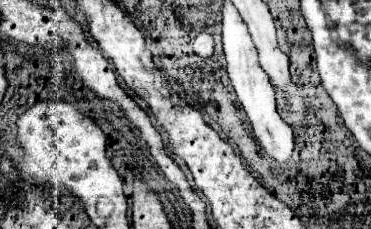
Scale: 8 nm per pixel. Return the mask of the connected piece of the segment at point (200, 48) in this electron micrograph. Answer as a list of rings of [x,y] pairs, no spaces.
[[[201,32],[201,34],[195,38],[195,54],[207,58],[207,56],[213,54],[213,48],[215,48],[213,38],[211,38],[207,32]]]

